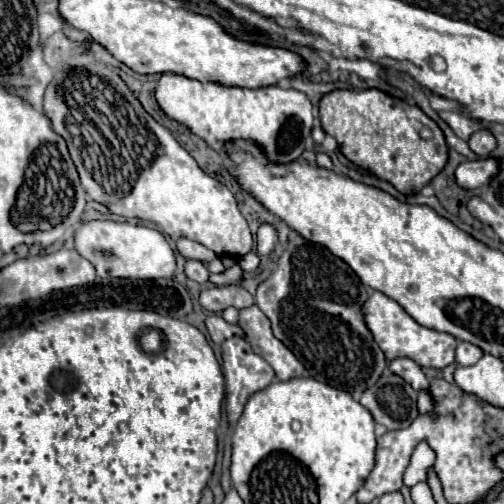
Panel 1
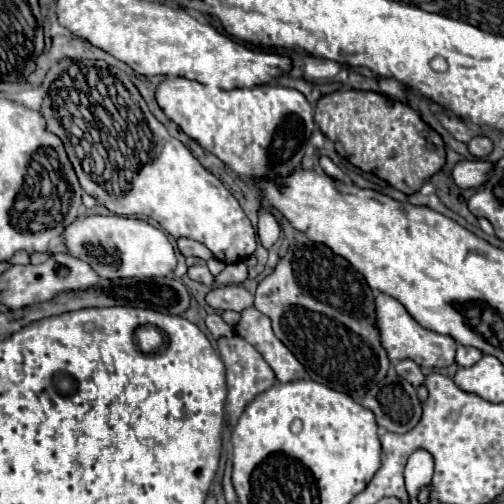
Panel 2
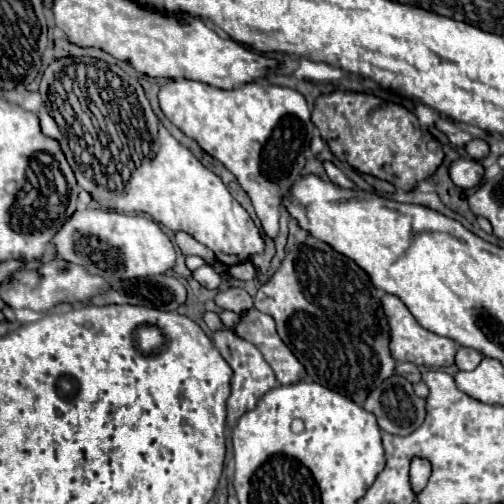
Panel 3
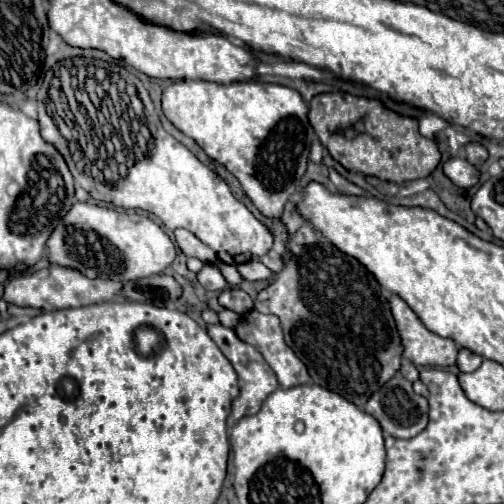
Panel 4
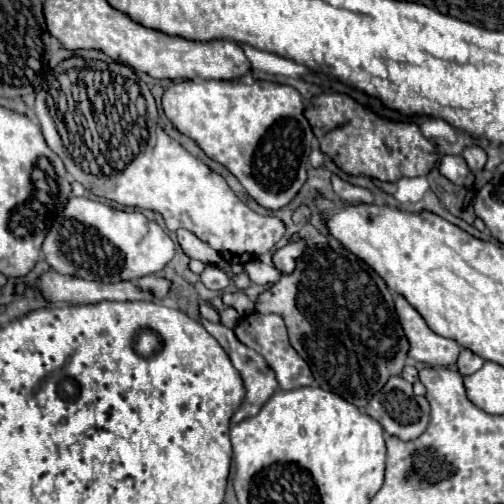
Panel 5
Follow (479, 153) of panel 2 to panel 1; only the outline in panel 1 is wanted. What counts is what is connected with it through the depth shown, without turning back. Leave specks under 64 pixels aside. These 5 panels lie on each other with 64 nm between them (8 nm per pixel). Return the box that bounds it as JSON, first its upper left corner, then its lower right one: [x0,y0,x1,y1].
[468,130,496,158]

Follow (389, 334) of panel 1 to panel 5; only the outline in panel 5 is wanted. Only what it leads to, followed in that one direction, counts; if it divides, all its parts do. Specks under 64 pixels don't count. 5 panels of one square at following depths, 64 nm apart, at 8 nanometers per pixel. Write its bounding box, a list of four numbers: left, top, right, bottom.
[396,296,460,366]

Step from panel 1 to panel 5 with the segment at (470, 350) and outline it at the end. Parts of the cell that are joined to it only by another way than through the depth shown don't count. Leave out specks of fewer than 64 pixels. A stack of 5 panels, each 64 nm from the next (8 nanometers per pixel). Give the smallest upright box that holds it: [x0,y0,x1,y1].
[458,350,484,376]

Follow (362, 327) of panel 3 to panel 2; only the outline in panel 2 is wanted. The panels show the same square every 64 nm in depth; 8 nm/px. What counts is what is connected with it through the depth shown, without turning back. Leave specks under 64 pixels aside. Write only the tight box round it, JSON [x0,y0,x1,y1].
[254,238,390,402]

